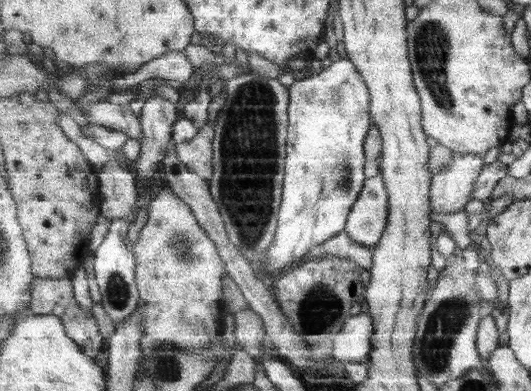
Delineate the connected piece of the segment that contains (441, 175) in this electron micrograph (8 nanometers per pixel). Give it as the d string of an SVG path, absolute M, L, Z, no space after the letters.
M455 153L451 164L432 177L430 197L433 212L453 214L464 211L474 198L476 178L485 165L479 156Z

